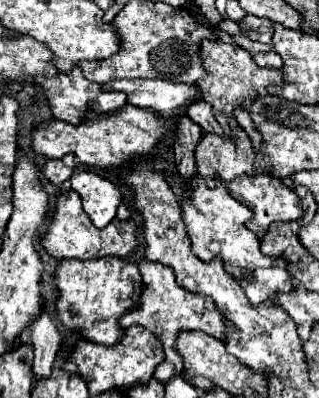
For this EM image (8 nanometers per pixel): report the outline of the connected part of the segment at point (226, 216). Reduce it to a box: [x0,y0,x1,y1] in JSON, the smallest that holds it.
[181,178,295,304]

